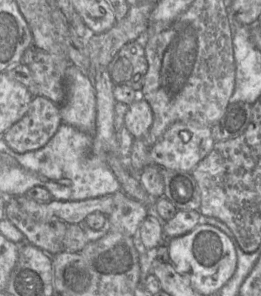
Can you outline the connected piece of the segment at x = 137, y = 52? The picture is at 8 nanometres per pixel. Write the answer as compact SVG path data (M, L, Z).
M137 41L122 46L107 66L114 86L125 85L135 91L141 91L147 70L145 48Z

